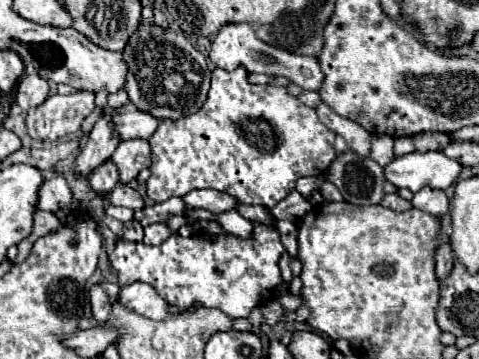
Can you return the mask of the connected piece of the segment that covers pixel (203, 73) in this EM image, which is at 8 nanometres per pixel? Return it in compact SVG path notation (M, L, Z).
M140 24L128 40L122 56L128 64L126 92L138 110L158 120L178 120L198 112L206 102L212 72L206 66L206 58L184 34L174 34L172 30L164 32L156 24Z

